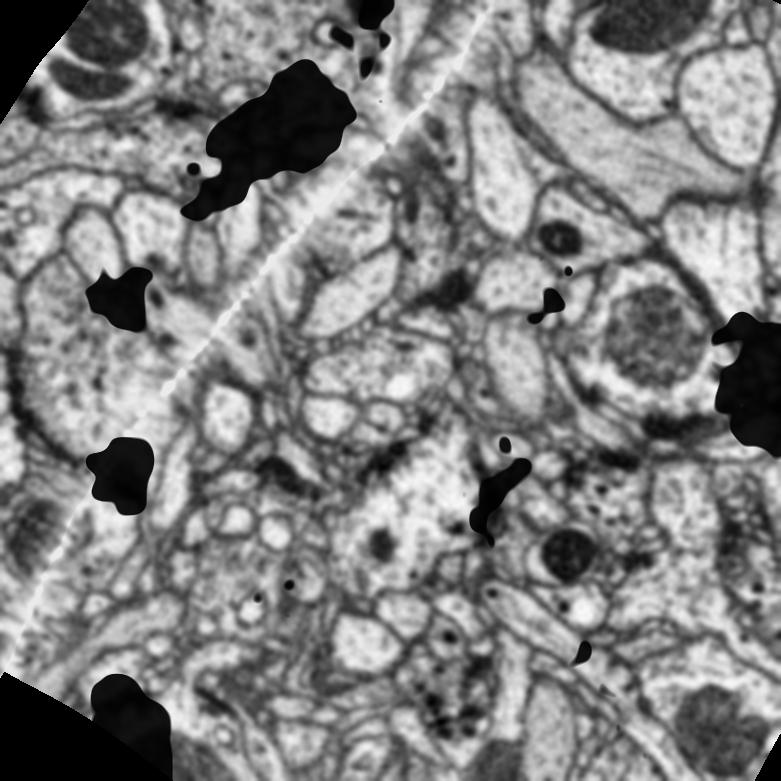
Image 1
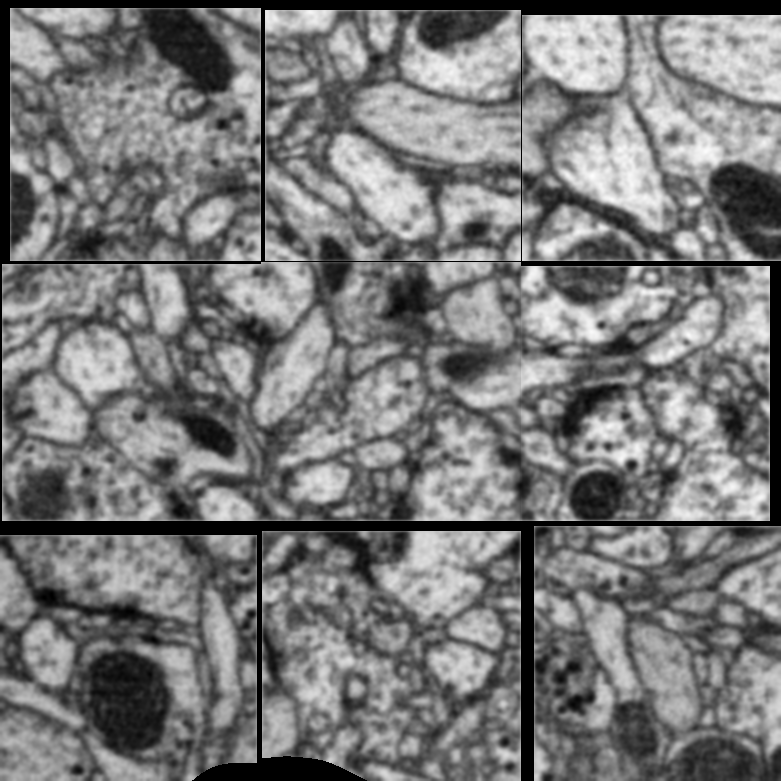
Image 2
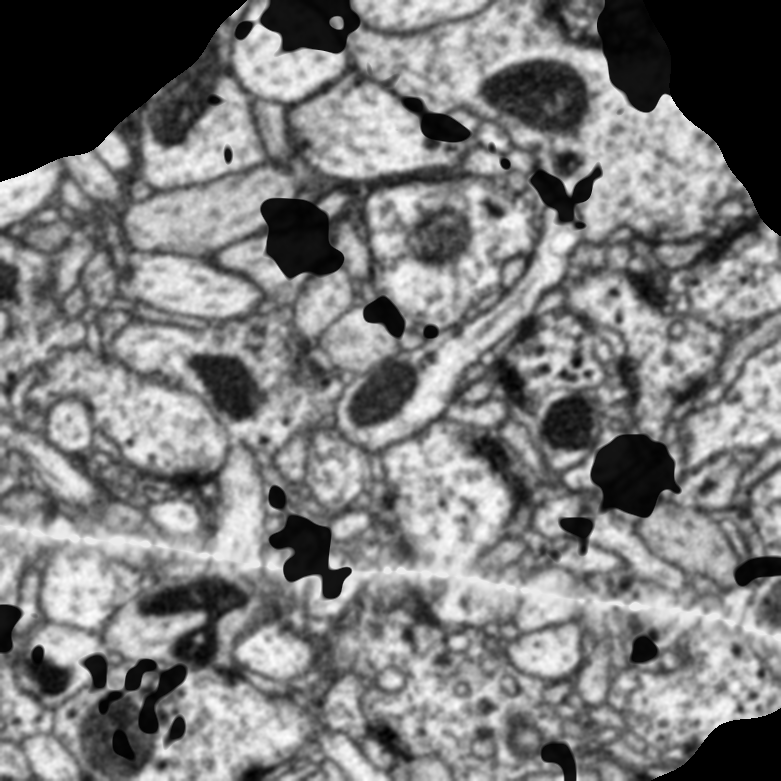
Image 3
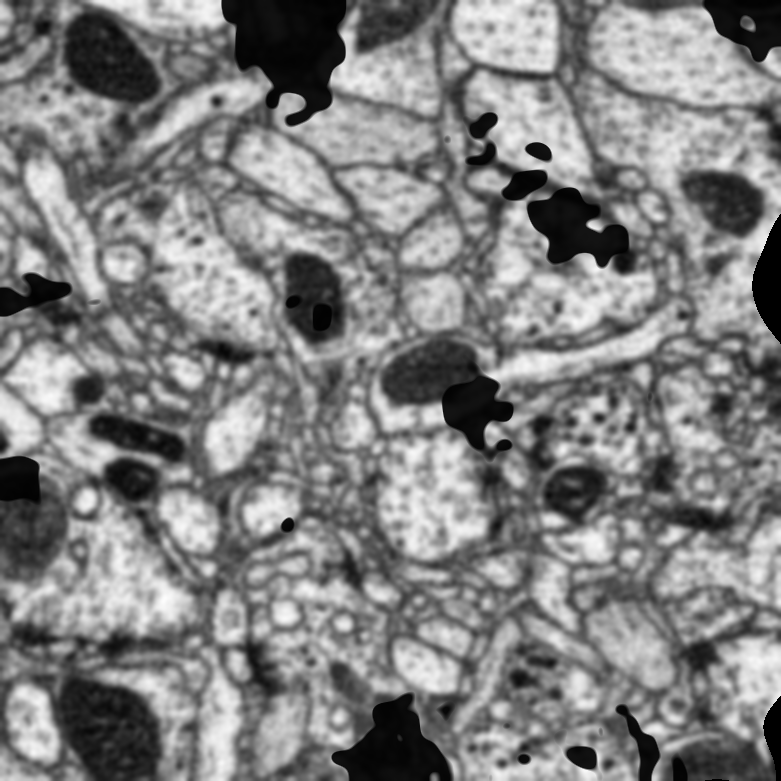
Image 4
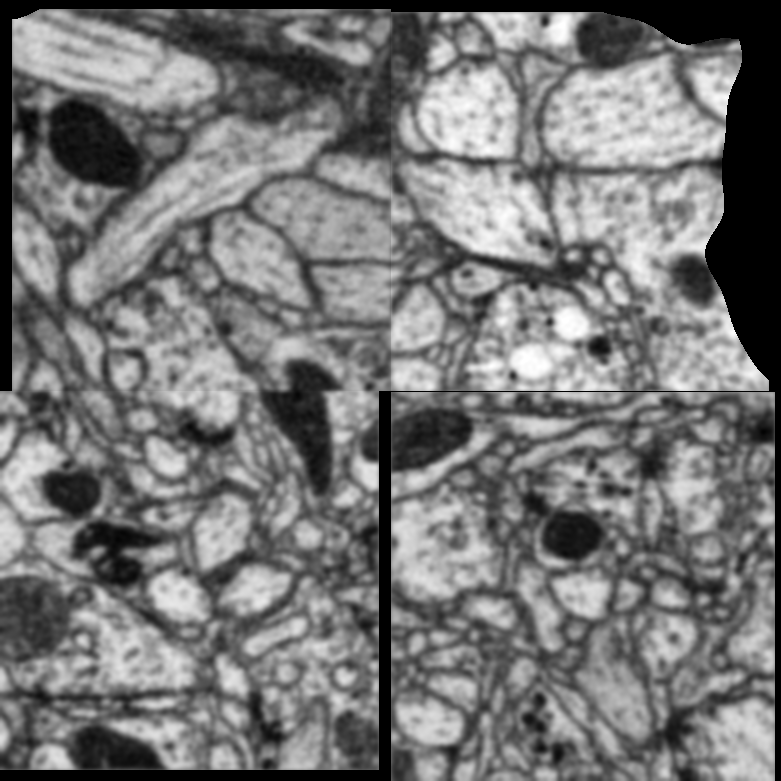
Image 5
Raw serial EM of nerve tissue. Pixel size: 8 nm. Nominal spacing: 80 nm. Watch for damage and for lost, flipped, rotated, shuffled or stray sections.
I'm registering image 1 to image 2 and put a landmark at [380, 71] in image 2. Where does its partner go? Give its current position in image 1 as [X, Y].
[539, 41]

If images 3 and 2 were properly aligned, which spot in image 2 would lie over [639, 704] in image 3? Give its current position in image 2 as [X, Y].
[500, 758]

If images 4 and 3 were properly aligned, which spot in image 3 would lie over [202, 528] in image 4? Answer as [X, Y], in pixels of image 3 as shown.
[275, 650]

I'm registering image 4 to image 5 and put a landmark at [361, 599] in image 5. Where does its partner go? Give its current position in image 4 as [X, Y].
[360, 549]

